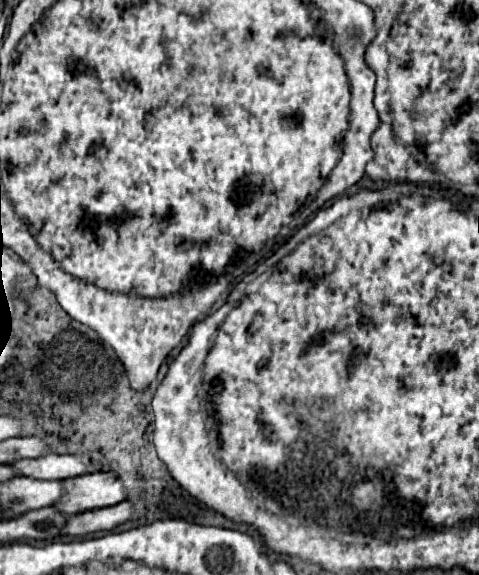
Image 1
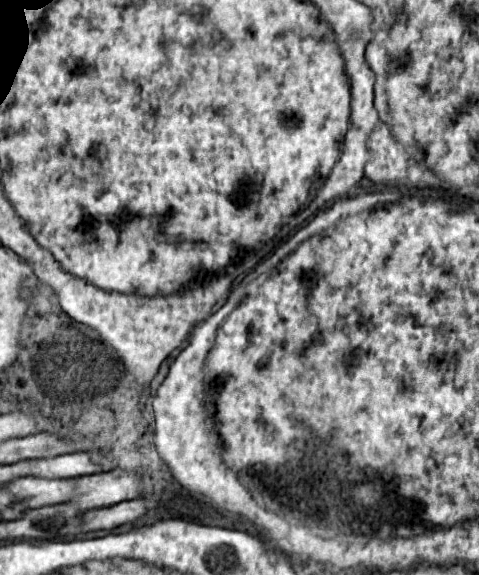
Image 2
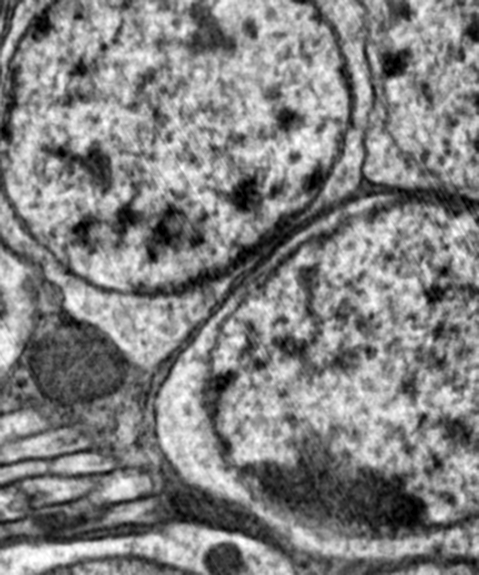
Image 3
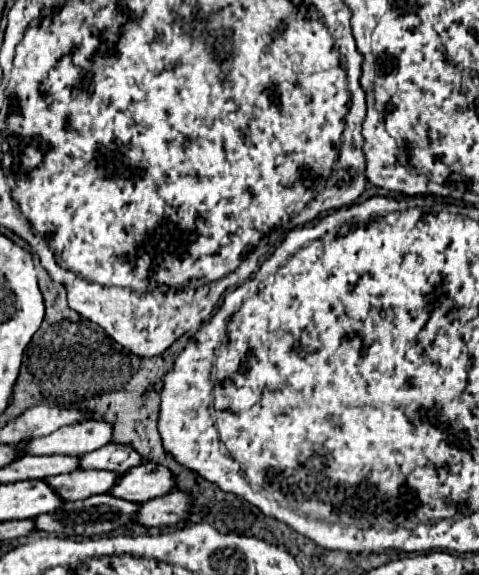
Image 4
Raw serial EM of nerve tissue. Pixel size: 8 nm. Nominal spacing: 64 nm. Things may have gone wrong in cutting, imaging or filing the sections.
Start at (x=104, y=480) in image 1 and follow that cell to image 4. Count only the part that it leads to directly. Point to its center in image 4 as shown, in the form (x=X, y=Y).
(x=146, y=482)

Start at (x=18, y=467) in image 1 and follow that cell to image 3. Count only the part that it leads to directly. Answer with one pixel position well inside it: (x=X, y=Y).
(x=88, y=464)

